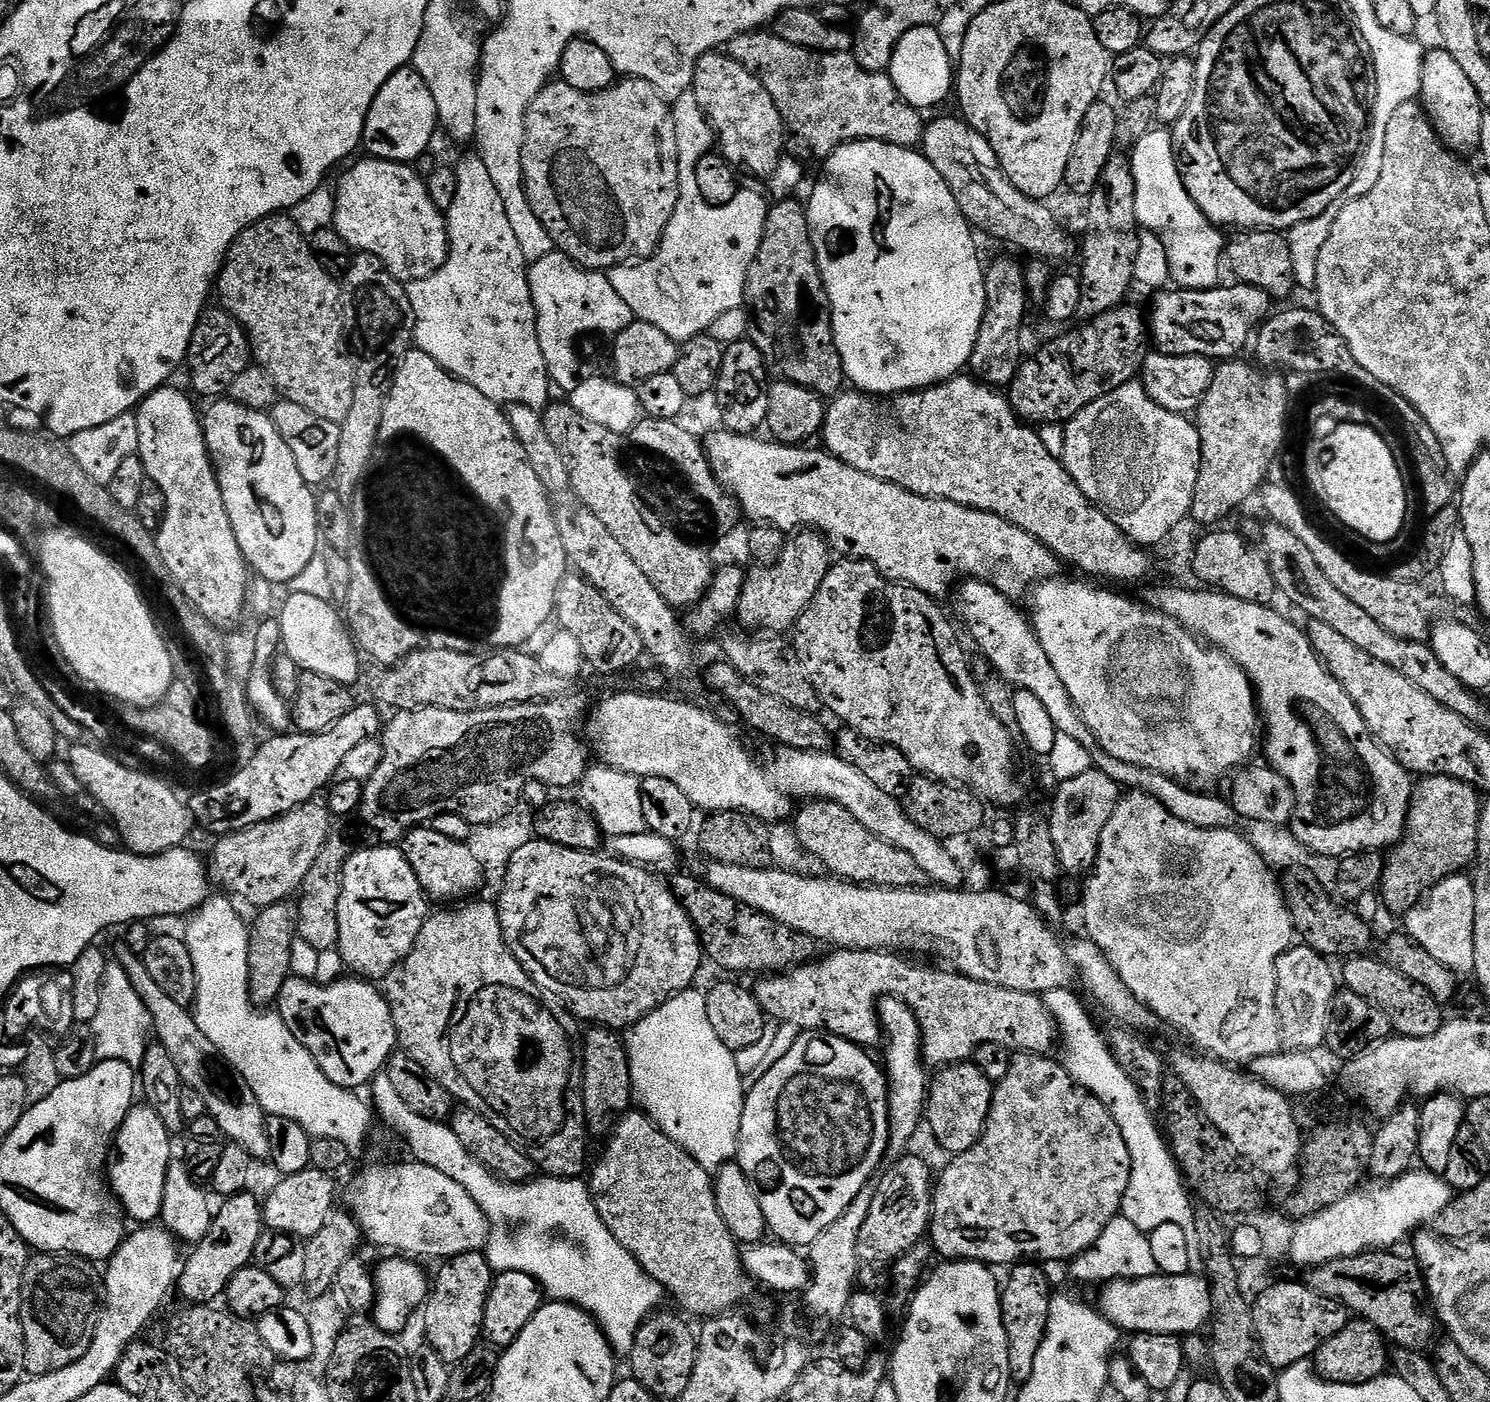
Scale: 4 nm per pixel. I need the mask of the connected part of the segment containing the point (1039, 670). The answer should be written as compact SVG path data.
M965 579L959 585L956 596L956 612L960 620L968 624L968 632L974 643L980 647L980 652L992 663L992 668L1016 690L1023 690L1034 694L1042 706L1046 706L1046 714L1050 714L1050 722L1054 722L1057 733L1069 735L1074 741L1085 745L1093 743L1084 720L1081 719L1072 700L1066 694L1066 686L1058 674L1054 674L1054 666L1046 658L1046 652L1038 642L1036 633L1032 631L1029 617L1023 611L1015 608L1013 601L1004 596L996 588L980 580Z

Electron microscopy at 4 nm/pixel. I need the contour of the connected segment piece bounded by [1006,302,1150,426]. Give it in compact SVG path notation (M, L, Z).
M1125 302L1120 307L1095 316L1091 322L1081 323L1081 328L1052 340L1042 347L1034 356L1021 363L1018 374L1006 392L1016 415L1032 426L1045 424L1065 425L1086 406L1098 402L1106 394L1118 390L1122 386L1133 383L1141 375L1144 358L1150 352L1150 333L1146 323L1145 313L1131 308L1131 303Z

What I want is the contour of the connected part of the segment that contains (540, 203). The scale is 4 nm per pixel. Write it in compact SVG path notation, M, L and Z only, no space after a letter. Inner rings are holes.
M621 79L604 92L583 92L574 90L574 86L563 82L549 82L530 102L524 115L524 145L522 146L522 174L524 175L524 193L532 207L532 213L546 230L553 242L555 251L565 252L573 264L589 270L611 270L627 266L633 262L647 260L656 253L670 218L680 201L680 178L678 166L678 145L674 134L674 118L669 101L660 92L644 80Z

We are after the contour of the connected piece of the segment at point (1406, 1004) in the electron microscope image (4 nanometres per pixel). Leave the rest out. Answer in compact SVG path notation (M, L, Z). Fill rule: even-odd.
M1371 955L1354 956L1343 961L1344 976L1342 972L1342 984L1347 991L1358 994L1358 998L1366 998L1392 1024L1392 1031L1395 1035L1406 1038L1430 1038L1438 1034L1438 1030L1446 1023L1445 1009L1418 982L1410 982L1398 970L1394 970L1383 959L1371 960Z

